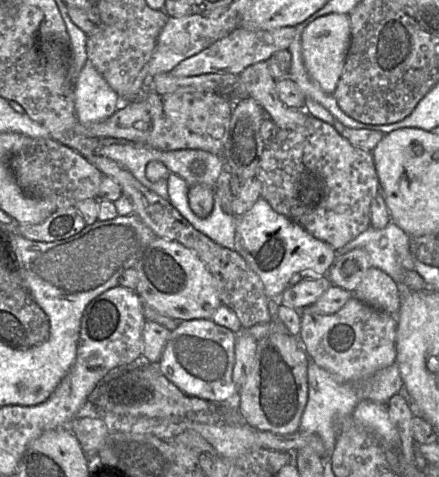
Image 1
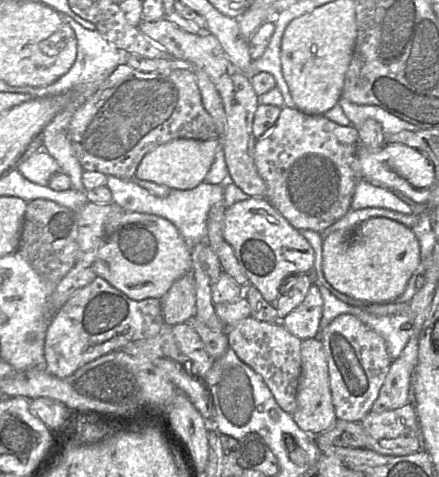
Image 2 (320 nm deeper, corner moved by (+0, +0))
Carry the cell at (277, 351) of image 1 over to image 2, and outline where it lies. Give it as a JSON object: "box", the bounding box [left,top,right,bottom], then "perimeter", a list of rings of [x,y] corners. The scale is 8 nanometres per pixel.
{"box":[227,316,301,413],"perimeter":[[[249,316],[227,328],[229,347],[238,358],[259,374],[279,406],[287,413],[296,409],[296,395],[301,373],[301,339],[282,324],[264,322]]]}

